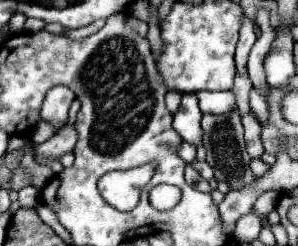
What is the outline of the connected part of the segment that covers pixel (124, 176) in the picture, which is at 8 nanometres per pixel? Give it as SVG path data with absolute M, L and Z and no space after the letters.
M152 162L120 172L108 172L98 180L98 190L102 198L116 210L132 210L140 200L140 190L146 186L154 174L156 166Z

